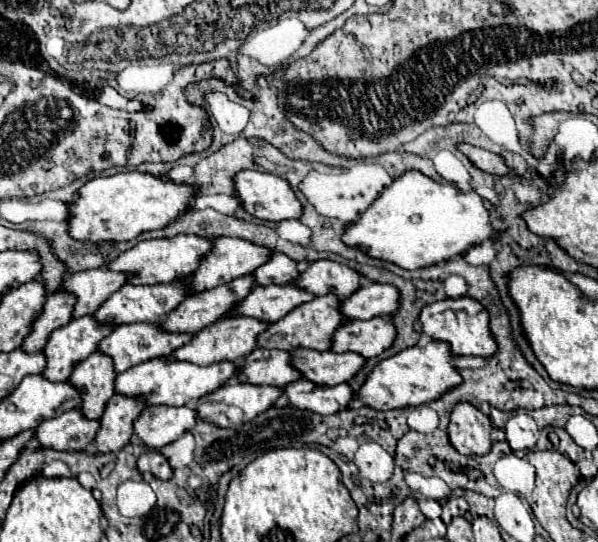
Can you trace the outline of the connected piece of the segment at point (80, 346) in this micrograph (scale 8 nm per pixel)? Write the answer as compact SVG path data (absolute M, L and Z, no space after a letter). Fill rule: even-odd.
M91 315L71 319L67 325L55 329L43 347L43 355L47 359L43 377L53 383L67 381L71 369L81 359L95 353L97 343L113 329L115 327L105 327L97 323Z

